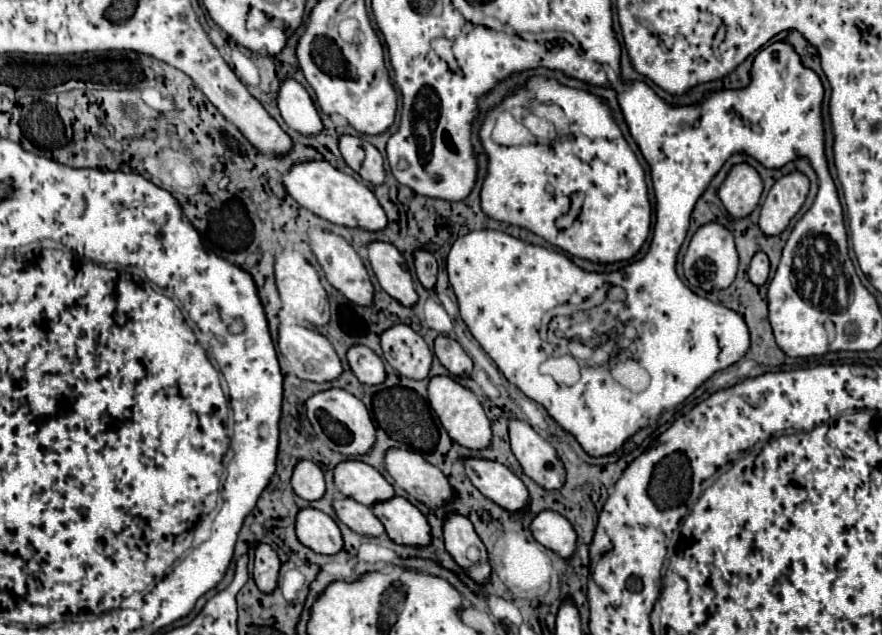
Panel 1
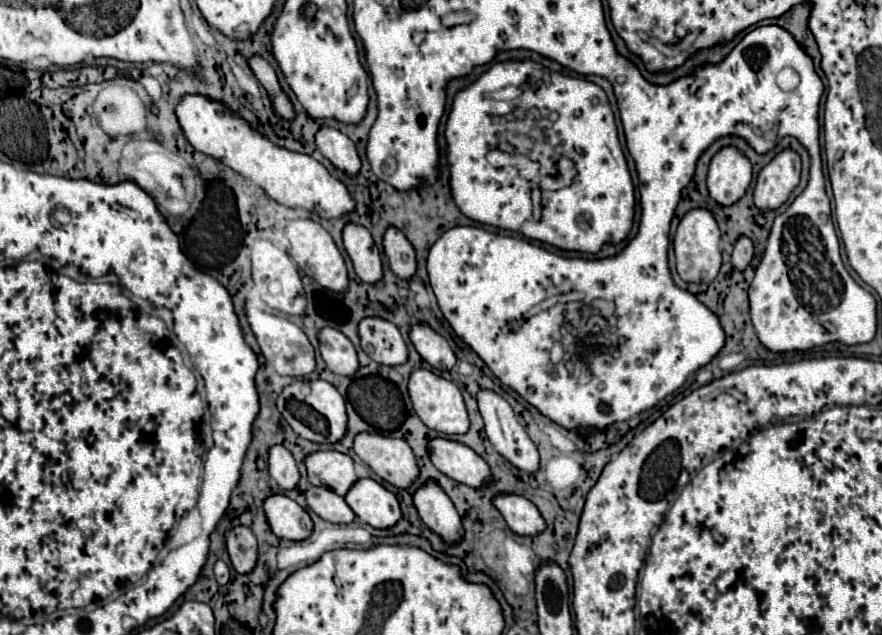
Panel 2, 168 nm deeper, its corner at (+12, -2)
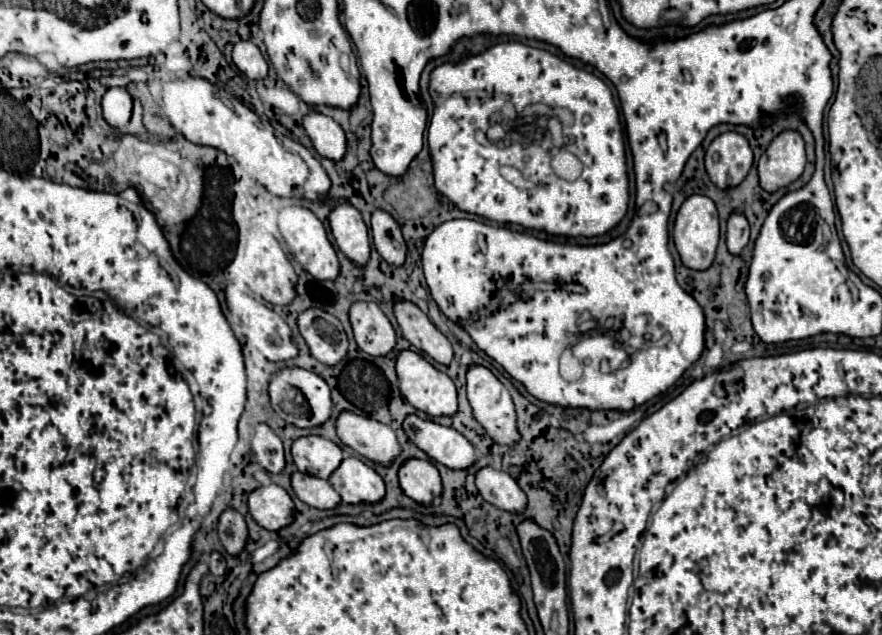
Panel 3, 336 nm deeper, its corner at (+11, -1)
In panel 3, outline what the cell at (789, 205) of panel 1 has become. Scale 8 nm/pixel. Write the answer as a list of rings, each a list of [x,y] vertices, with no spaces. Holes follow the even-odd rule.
[[[782,132],[774,138],[770,148],[760,156],[758,178],[760,188],[766,192],[778,192],[802,176],[806,166],[804,140],[798,132]]]

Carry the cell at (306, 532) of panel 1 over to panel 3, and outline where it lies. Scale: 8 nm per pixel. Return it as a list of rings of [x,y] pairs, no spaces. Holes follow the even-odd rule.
[[[260,486],[248,498],[252,518],[266,530],[278,532],[294,522],[294,502],[290,494],[276,486]]]

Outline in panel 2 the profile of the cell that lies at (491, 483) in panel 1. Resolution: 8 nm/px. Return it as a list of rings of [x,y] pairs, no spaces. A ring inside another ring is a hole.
[[[435,437],[429,441],[431,463],[447,477],[471,485],[483,487],[489,481],[489,465],[467,445],[451,441],[445,437]]]

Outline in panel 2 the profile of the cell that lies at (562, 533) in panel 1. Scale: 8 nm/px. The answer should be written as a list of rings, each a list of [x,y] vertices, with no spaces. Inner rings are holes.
[[[499,493],[493,497],[493,505],[517,535],[537,535],[545,529],[545,521],[539,509],[523,495]]]

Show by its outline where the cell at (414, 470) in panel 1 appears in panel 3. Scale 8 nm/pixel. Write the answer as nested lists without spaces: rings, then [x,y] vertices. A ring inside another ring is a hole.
[[[342,412],[336,420],[336,430],[346,446],[380,466],[390,466],[402,452],[394,430],[372,418]]]

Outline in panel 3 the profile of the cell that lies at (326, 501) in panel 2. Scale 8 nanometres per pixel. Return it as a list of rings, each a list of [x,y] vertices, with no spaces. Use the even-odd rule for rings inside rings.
[[[302,472],[292,474],[292,488],[302,502],[318,510],[332,510],[342,502],[340,494],[332,488],[330,482]]]

